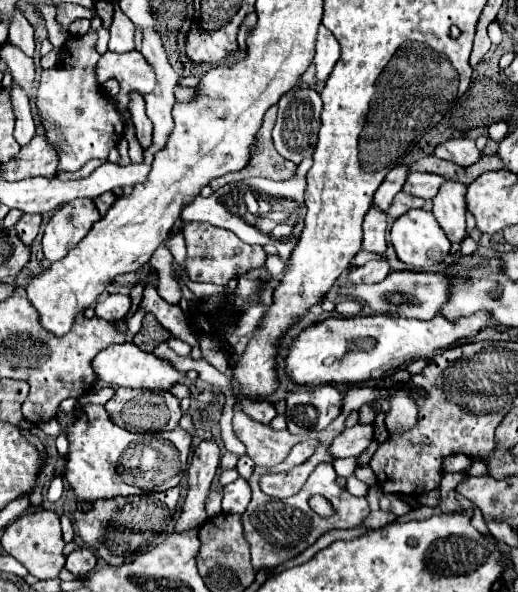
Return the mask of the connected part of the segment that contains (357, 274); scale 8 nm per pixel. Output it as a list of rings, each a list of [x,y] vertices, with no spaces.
[[[382,256],[380,260],[370,260],[370,262],[366,262],[364,266],[352,270],[352,272],[348,274],[348,280],[354,282],[354,284],[358,284],[358,282],[380,282],[380,280],[384,280],[390,272],[392,272],[392,270],[390,270],[390,262],[388,262],[386,256]]]

